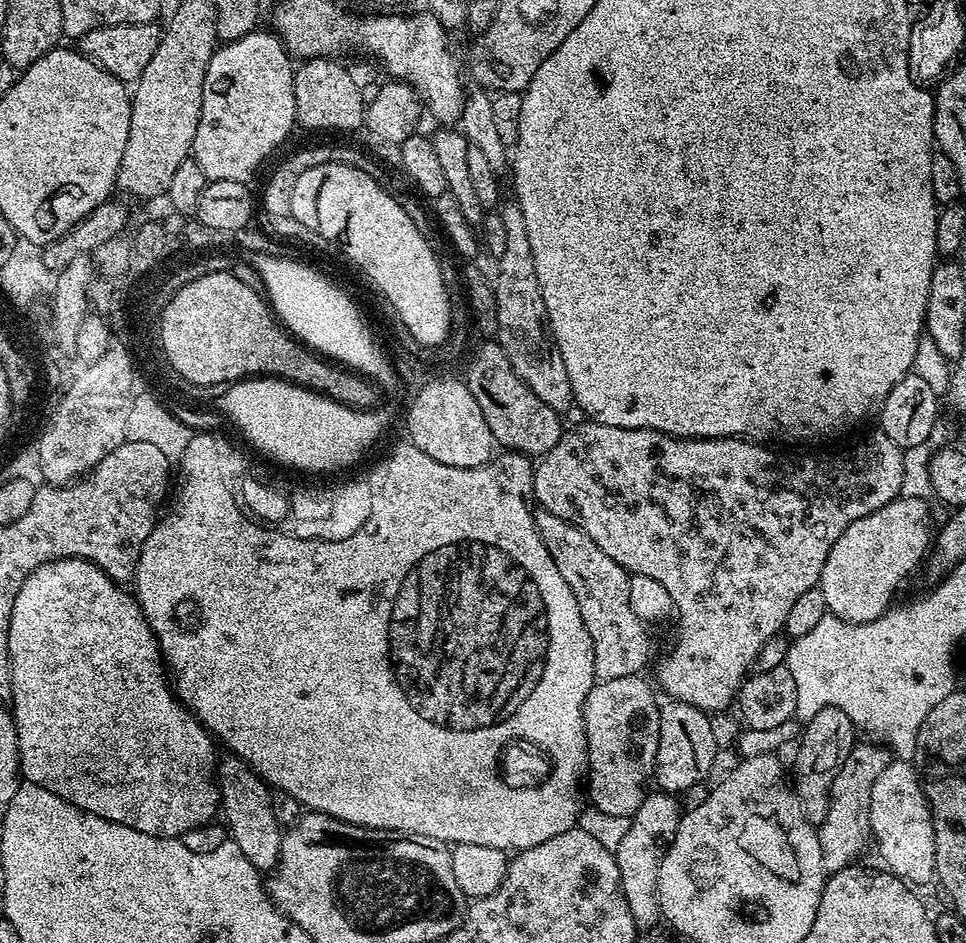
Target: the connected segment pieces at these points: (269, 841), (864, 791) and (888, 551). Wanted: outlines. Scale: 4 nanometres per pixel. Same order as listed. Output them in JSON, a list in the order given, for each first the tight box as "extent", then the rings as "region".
[{"extent":[218,754,282,873],"region":[[[224,754],[218,760],[218,791],[227,835],[238,842],[238,850],[242,850],[244,857],[256,867],[257,872],[271,873],[280,857],[282,827],[276,821],[276,812],[272,809],[273,793],[269,785],[260,779],[241,756]]]},{"extent":[818,766,877,873],"region":[[[845,766],[834,778],[832,789],[828,795],[828,809],[824,820],[818,825],[818,843],[822,850],[822,862],[825,873],[840,872],[843,868],[855,865],[864,848],[864,839],[870,836],[868,827],[868,807],[870,806],[870,790],[876,781],[877,769],[852,768]]]},{"extent":[818,495,930,624],"region":[[[901,495],[886,506],[866,514],[866,518],[858,518],[858,522],[851,524],[842,534],[842,538],[834,542],[818,585],[819,591],[824,591],[824,604],[828,607],[825,609],[831,615],[847,620],[850,624],[869,624],[871,620],[877,620],[889,611],[896,587],[919,566],[924,551],[926,556],[930,548],[928,508],[924,504],[927,503],[919,496]]]}]

